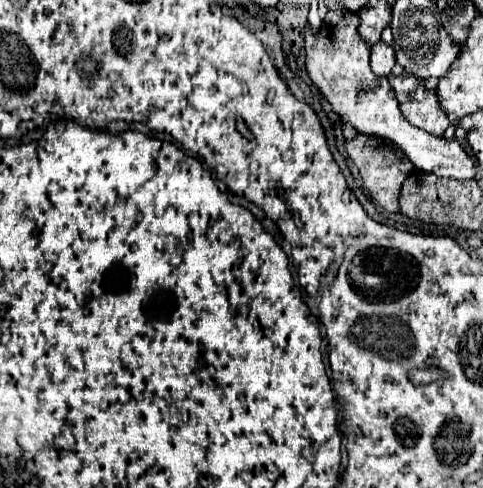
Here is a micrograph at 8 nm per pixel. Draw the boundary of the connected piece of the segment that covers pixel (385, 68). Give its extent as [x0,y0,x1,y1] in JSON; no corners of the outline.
[371,41,395,77]

